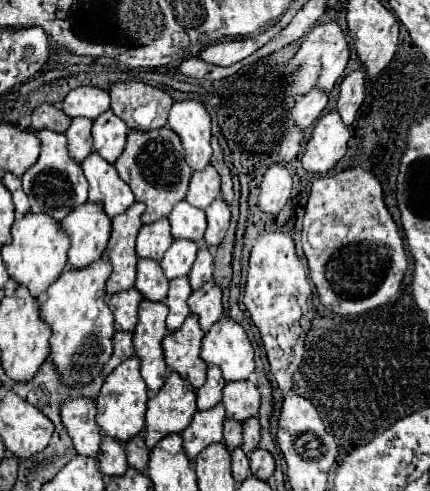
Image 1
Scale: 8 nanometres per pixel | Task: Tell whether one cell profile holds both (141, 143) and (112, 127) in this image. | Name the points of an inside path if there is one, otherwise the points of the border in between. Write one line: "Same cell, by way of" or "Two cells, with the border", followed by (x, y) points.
Two cells, with the border (114, 165), (118, 161), (118, 158), (121, 158), (121, 155), (124, 153), (127, 144), (128, 134), (131, 131)

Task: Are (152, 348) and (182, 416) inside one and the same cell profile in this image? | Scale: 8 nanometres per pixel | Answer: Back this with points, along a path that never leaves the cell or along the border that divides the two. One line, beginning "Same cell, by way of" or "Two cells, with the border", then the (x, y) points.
Two cells, with the border (150, 394), (154, 395), (156, 392), (159, 392), (162, 389), (162, 386), (166, 383), (166, 380), (169, 378), (170, 372)

